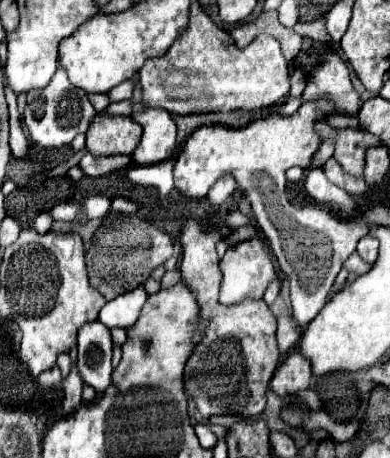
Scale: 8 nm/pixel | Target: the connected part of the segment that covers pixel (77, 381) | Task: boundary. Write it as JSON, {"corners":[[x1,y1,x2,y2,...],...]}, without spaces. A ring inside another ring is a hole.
{"corners":[[72,364,70,374,64,378,64,412,70,414,74,412,80,404,82,404,82,378,76,370,76,366]]}

